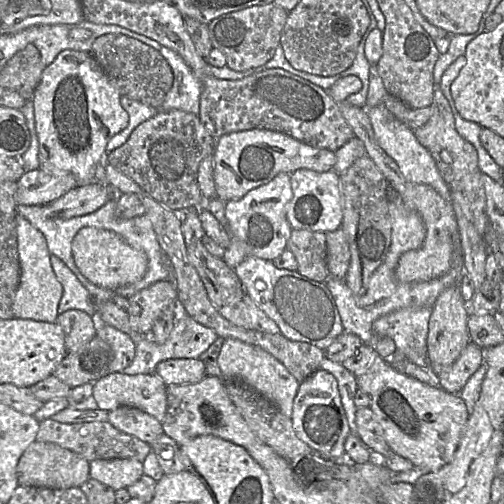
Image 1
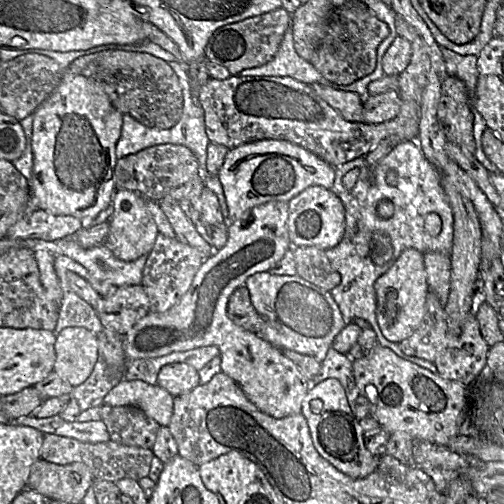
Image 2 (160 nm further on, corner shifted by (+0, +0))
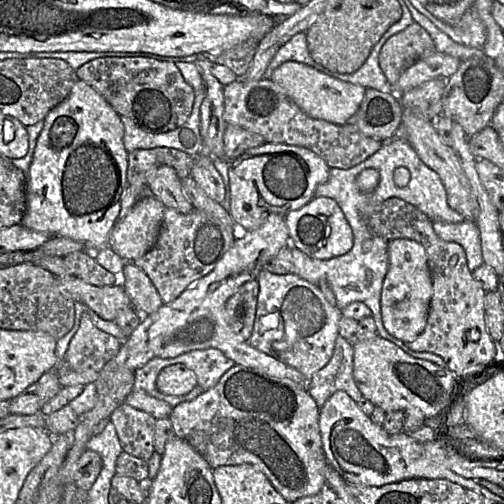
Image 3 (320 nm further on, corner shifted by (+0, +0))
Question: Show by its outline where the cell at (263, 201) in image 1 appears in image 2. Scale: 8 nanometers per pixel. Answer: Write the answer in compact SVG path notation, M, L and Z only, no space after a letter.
M271 201L251 209L247 220L227 221L227 243L206 259L196 273L189 290L177 304L162 313L148 313L125 334L125 353L129 360L155 358L172 352L187 351L203 346L216 346L221 356L221 372L232 378L247 398L262 412L283 418L301 413L302 401L311 382L278 349L259 334L236 325L227 314L231 294L245 284L246 279L257 272L269 271L292 248L288 235L288 202Z

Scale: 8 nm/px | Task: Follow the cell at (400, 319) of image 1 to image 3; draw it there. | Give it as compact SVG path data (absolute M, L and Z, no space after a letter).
M464 219L460 223L448 223L437 220L433 222L433 228L442 240L463 247L471 272L483 264L480 232L474 221Z

